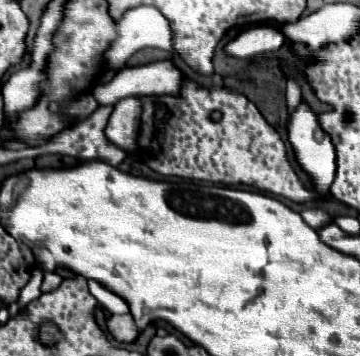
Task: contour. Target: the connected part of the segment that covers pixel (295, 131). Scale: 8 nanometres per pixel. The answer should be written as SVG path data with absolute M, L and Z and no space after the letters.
M299 104L297 112L293 112L293 116L291 116L289 142L293 146L293 152L295 152L295 158L297 158L299 166L311 178L311 184L313 184L315 192L319 196L327 196L329 190L331 190L331 184L335 180L335 148L331 144L331 138L321 130L315 112L311 112L311 108L307 104Z

